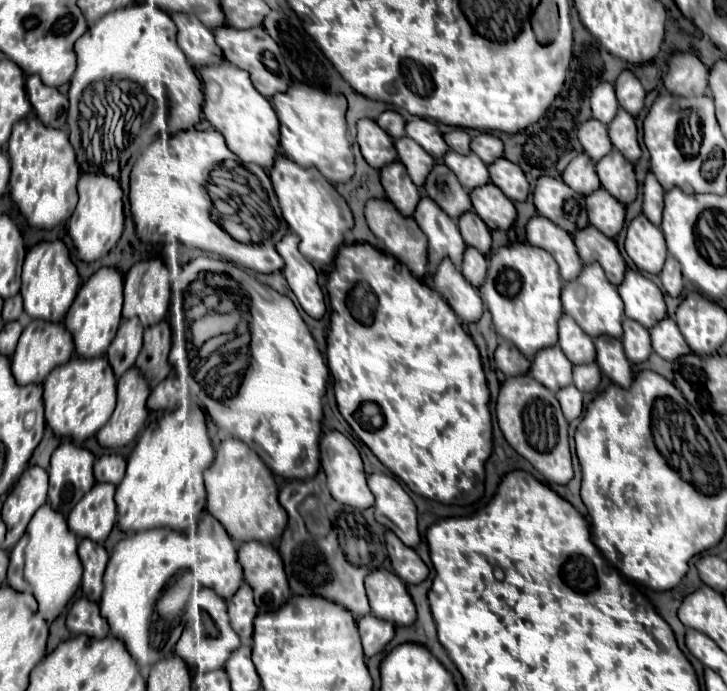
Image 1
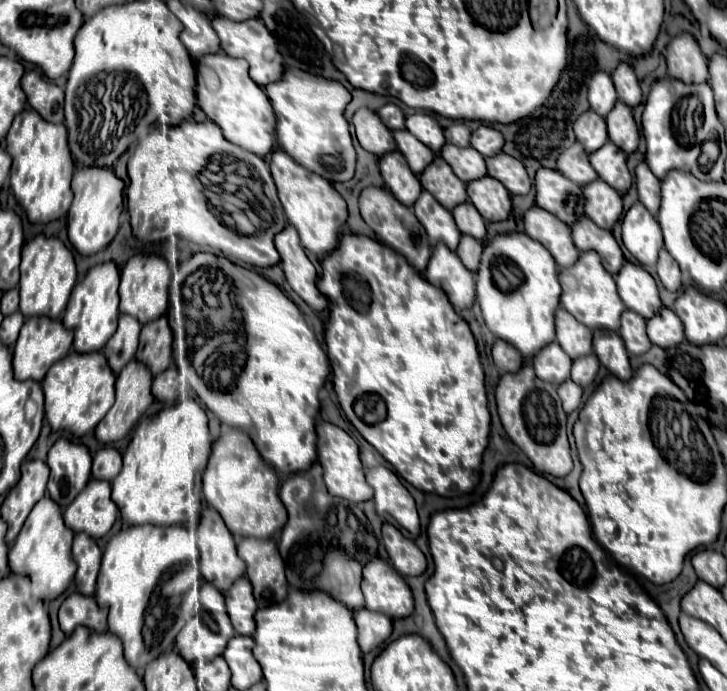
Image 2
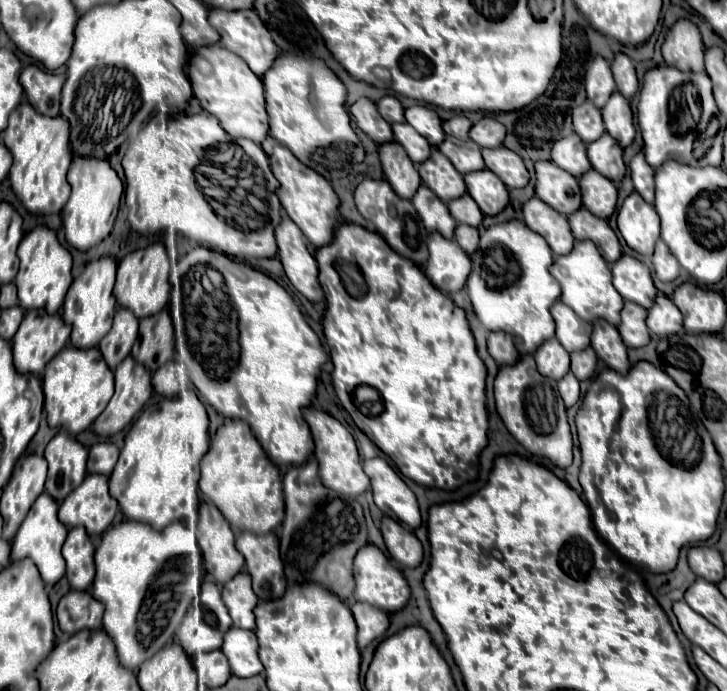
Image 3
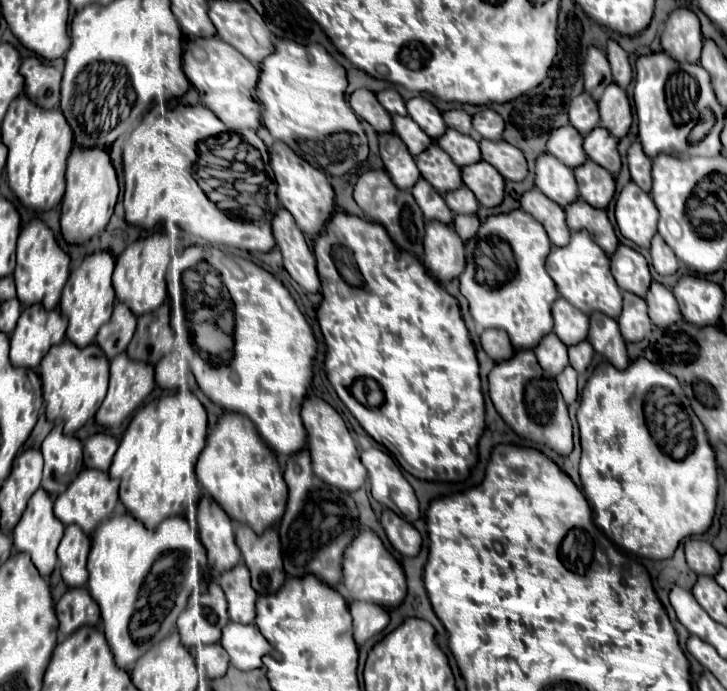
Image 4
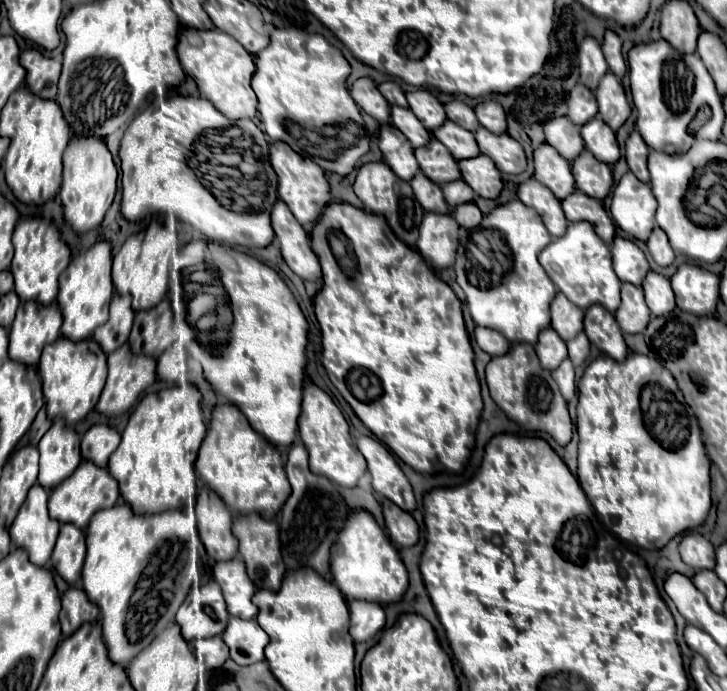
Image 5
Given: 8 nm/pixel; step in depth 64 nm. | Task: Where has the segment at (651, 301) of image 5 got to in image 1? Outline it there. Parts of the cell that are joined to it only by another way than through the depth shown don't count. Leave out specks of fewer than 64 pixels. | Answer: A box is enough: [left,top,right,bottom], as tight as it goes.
[650,316,690,360]

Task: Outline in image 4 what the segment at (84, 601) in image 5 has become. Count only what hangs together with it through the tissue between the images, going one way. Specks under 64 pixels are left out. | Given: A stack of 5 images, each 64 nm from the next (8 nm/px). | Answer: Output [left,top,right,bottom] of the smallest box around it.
[56,588,100,636]

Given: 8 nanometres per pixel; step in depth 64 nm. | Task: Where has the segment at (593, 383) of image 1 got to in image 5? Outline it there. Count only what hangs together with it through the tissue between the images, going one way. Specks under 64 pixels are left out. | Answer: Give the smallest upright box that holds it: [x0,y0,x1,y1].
[566,332,590,366]

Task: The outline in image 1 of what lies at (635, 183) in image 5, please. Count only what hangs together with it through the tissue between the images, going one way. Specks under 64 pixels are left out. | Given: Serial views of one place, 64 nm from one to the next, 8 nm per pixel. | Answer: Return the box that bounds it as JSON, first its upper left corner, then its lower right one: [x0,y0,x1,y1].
[626,214,668,274]

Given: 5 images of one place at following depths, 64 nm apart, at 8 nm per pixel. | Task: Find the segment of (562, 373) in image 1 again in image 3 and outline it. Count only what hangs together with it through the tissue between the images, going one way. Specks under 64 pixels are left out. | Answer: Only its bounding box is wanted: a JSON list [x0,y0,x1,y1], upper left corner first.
[534,338,570,380]

